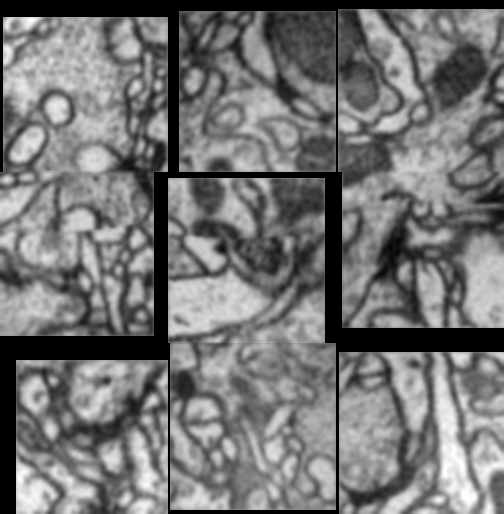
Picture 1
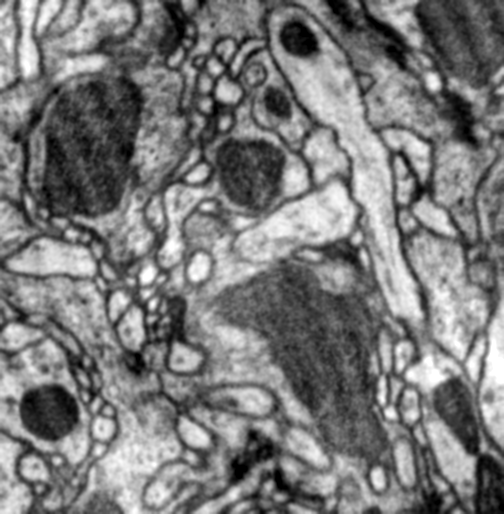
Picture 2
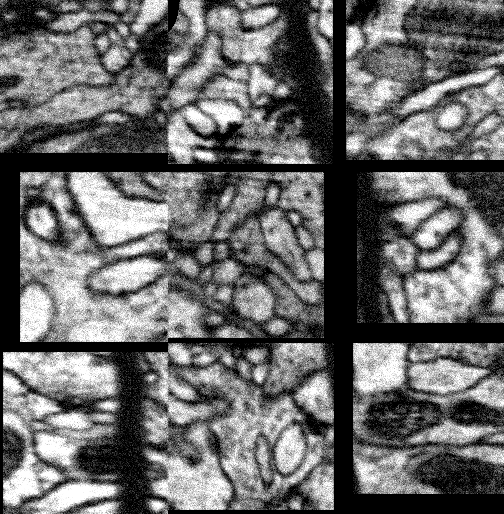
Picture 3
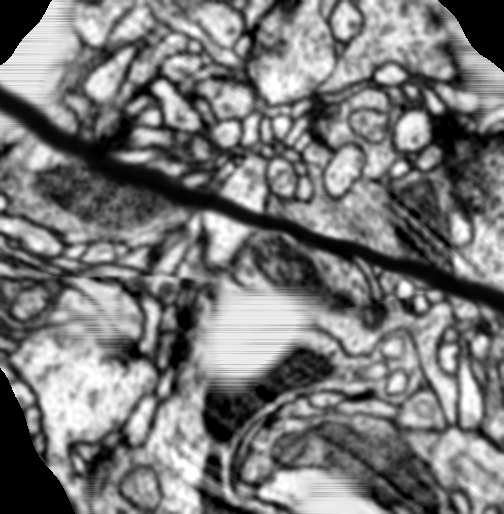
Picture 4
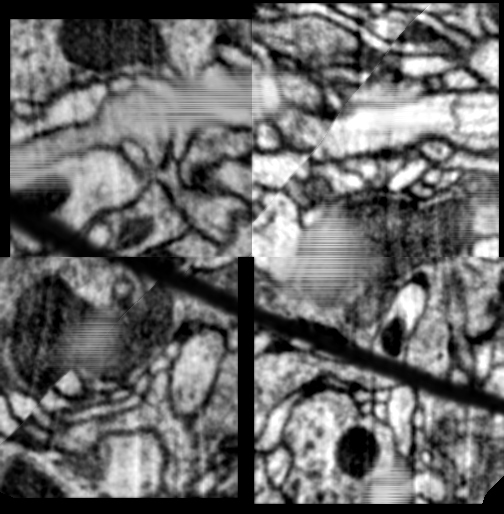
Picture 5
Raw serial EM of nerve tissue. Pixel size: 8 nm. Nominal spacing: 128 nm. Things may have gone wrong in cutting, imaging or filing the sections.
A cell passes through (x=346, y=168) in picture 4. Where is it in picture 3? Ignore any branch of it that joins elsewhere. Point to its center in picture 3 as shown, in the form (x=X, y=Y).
(x=250, y=297)

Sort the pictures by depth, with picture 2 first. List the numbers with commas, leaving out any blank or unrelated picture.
2, 5, 4, 1, 3

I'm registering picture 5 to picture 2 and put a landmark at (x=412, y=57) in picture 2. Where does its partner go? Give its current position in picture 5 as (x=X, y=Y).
(x=108, y=89)

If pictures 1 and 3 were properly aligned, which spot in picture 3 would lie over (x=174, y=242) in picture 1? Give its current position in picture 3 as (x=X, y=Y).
(x=453, y=352)

